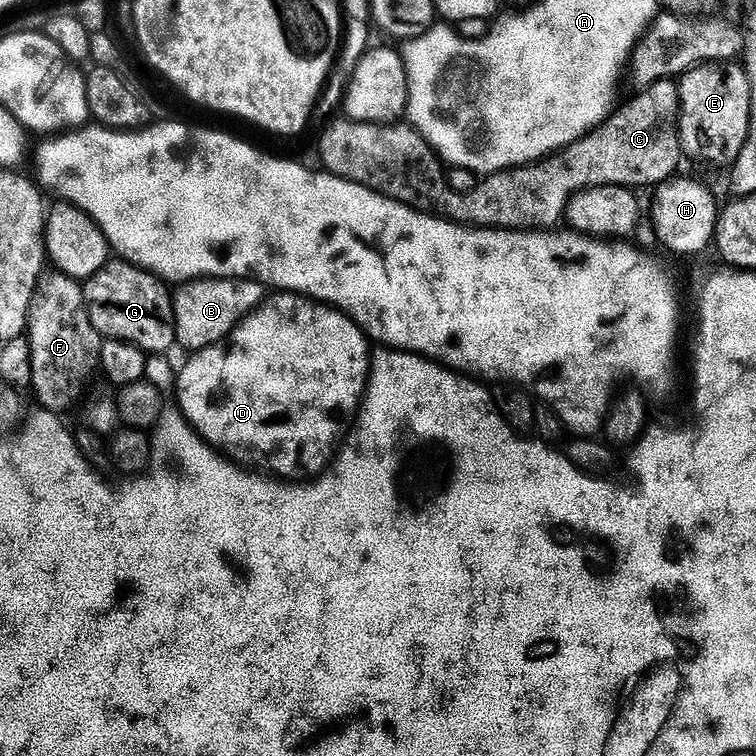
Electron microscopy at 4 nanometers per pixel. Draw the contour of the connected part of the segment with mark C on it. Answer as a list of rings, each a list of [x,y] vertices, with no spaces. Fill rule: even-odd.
[[[672,78],[658,79],[653,84],[645,87],[643,90],[637,91],[638,94],[629,104],[621,103],[609,115],[600,127],[595,128],[587,136],[583,136],[578,142],[571,144],[569,148],[563,149],[535,164],[525,164],[523,168],[507,168],[504,172],[493,172],[485,175],[483,179],[477,183],[476,189],[473,192],[455,192],[448,181],[448,172],[445,165],[442,163],[439,156],[433,152],[432,147],[420,137],[420,133],[412,127],[408,122],[397,122],[395,124],[363,124],[357,120],[349,120],[347,118],[339,118],[324,133],[320,136],[320,160],[323,171],[332,173],[333,176],[348,180],[352,184],[361,184],[370,190],[374,190],[378,194],[382,194],[386,198],[390,198],[394,202],[404,204],[407,208],[412,208],[415,212],[427,212],[433,216],[438,216],[442,220],[451,220],[454,224],[463,224],[469,228],[494,228],[494,229],[525,229],[525,230],[552,230],[557,227],[556,223],[561,223],[564,220],[564,212],[568,209],[570,198],[584,188],[597,188],[598,186],[622,186],[623,188],[631,188],[633,190],[641,190],[640,188],[651,189],[653,186],[663,184],[665,180],[671,180],[677,175],[676,167],[682,161],[682,149],[680,147],[680,90],[677,81]]]

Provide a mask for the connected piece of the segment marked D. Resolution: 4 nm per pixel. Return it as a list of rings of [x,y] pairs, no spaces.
[[[277,291],[269,295],[260,307],[255,308],[249,316],[240,321],[240,325],[228,337],[226,346],[203,348],[202,351],[187,357],[188,365],[181,372],[179,369],[178,379],[174,384],[175,391],[180,391],[179,411],[184,413],[188,423],[199,432],[200,437],[207,444],[211,444],[217,450],[226,450],[229,457],[245,456],[249,460],[247,463],[252,466],[269,464],[273,468],[271,471],[280,478],[315,478],[331,465],[334,453],[338,448],[338,441],[346,432],[344,424],[353,423],[354,413],[363,401],[364,391],[368,388],[368,369],[370,367],[368,344],[370,345],[370,340],[366,333],[352,321],[352,317],[345,316],[340,309],[294,292]]]

